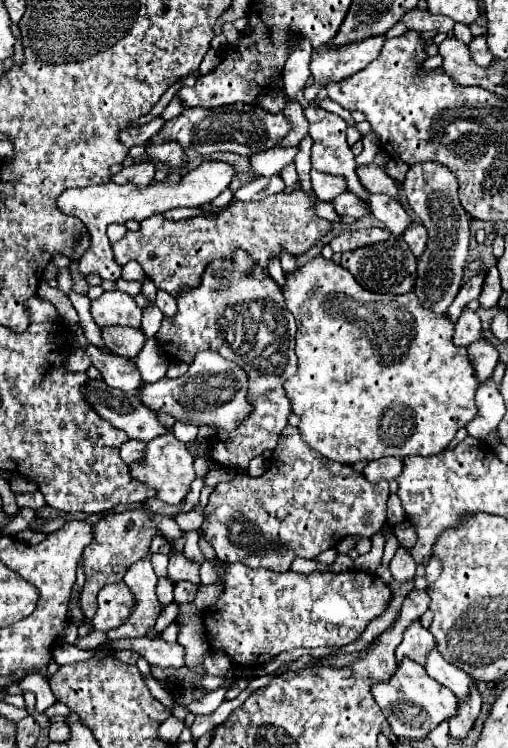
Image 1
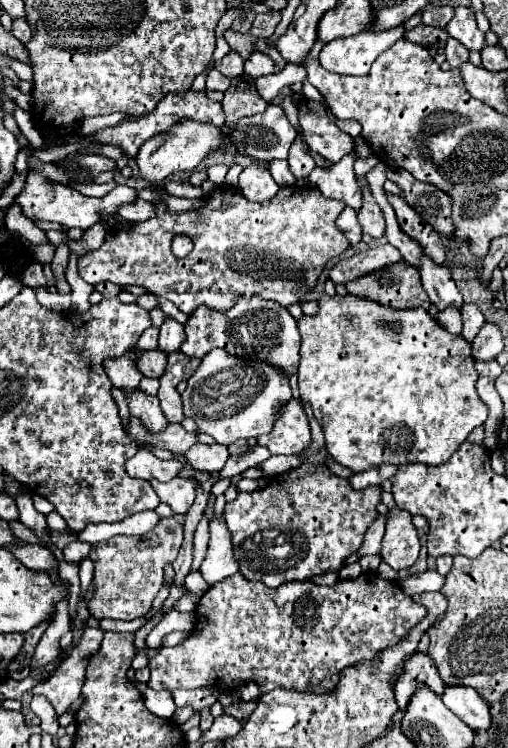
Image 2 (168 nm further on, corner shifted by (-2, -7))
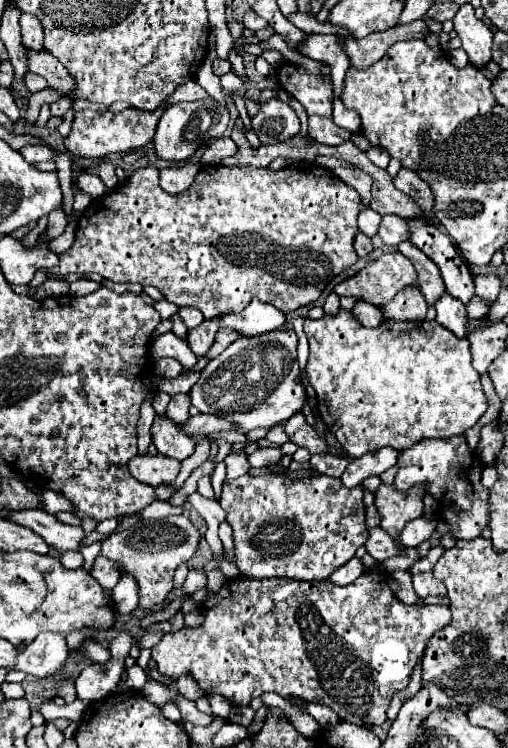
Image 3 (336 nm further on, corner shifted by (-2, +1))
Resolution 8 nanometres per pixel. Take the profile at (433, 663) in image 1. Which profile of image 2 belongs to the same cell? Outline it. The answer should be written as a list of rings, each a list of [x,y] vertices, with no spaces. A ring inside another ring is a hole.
[[[446,687],[442,701],[470,729],[474,729],[474,731],[490,729],[490,725],[492,725],[490,705],[484,703],[472,687]]]

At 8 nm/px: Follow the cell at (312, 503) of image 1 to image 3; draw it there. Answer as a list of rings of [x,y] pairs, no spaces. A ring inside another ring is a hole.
[[[242,475],[232,483],[224,483],[220,505],[226,511],[226,521],[234,531],[236,565],[250,579],[330,579],[330,575],[356,555],[356,549],[366,543],[368,529],[364,523],[364,487],[346,489],[340,479],[330,475],[314,475],[290,479],[286,475]]]

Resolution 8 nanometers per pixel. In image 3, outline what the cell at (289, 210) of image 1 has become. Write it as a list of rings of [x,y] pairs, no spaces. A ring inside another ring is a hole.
[[[288,163],[288,167],[282,167],[278,171],[268,171],[268,169],[258,169],[258,167],[226,167],[226,165],[208,165],[202,167],[200,173],[196,175],[194,183],[188,187],[188,191],[178,193],[178,195],[170,195],[163,191],[156,177],[156,167],[148,165],[142,169],[136,169],[128,183],[114,187],[108,195],[94,199],[92,205],[82,213],[80,221],[78,221],[78,229],[76,229],[76,241],[70,247],[70,251],[66,251],[64,255],[60,255],[60,263],[54,269],[48,269],[46,273],[54,273],[54,275],[68,275],[68,273],[100,273],[104,279],[116,281],[116,283],[140,283],[140,285],[154,285],[162,291],[164,299],[174,303],[174,305],[186,305],[186,307],[196,307],[202,311],[202,315],[206,319],[218,317],[222,313],[240,313],[250,299],[260,299],[264,303],[272,303],[274,307],[278,307],[284,313],[290,313],[302,305],[314,303],[320,293],[324,291],[324,287],[330,283],[330,279],[334,275],[338,275],[340,271],[348,269],[356,259],[356,251],[352,247],[352,241],[356,237],[358,225],[356,225],[356,215],[360,209],[360,195],[356,189],[352,189],[350,185],[346,185],[342,179],[338,179],[336,175],[332,175],[328,169],[316,165],[316,163]]]

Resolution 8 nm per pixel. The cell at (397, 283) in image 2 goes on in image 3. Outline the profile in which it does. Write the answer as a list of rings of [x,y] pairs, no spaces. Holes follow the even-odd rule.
[[[416,285],[414,289],[402,289],[402,293],[398,293],[392,301],[388,301],[382,307],[384,317],[400,321],[422,321],[426,317],[426,311],[428,305],[422,297],[420,285]]]

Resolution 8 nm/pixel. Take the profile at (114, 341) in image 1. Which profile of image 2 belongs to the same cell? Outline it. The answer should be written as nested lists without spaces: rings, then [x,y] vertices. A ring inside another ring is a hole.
[[[144,351],[138,357],[138,369],[146,375],[146,377],[156,377],[160,379],[164,375],[164,369],[168,365],[168,357],[162,351]]]

